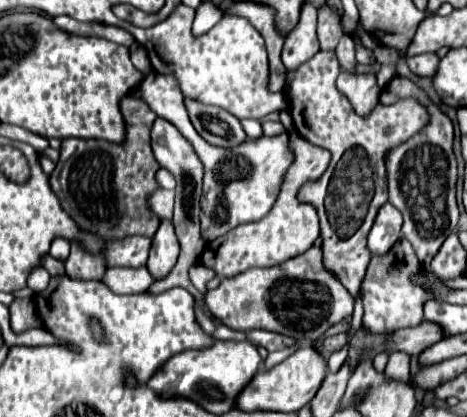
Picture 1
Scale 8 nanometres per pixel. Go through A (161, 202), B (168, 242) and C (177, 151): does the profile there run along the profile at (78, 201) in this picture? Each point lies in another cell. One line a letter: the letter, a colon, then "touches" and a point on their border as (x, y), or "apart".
A: touches (150, 207)
B: touches (157, 228)
C: touches (151, 144)

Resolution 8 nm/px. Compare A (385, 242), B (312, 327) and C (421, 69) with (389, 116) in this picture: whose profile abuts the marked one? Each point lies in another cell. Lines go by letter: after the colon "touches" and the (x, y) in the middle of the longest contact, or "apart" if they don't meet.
A: touches (371, 228)
B: touches (334, 275)
C: apart

